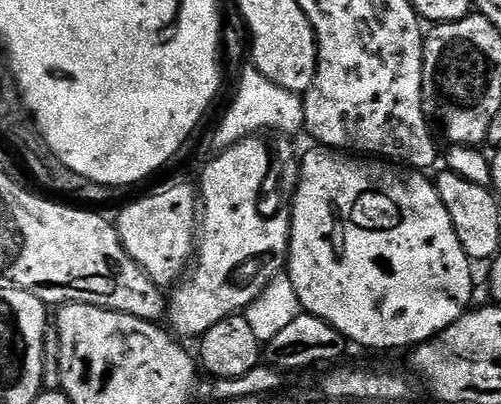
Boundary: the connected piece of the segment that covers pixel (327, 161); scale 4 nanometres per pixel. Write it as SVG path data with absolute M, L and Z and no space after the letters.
M314 146L306 157L301 157L298 187L294 189L294 202L290 205L288 275L292 286L296 286L296 298L300 298L303 313L331 324L333 328L340 330L340 334L351 345L359 344L362 348L410 350L424 343L425 340L431 340L448 326L452 326L452 322L459 320L471 307L470 299L474 296L474 272L470 269L473 268L472 262L464 254L464 246L460 246L460 238L456 238L452 218L448 218L448 210L444 210L444 202L440 202L435 181L431 177L429 180L426 176L429 175L406 166L399 166L394 162L387 162L382 158L363 158L346 150L325 146Z

